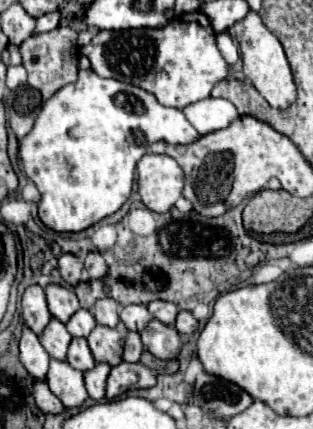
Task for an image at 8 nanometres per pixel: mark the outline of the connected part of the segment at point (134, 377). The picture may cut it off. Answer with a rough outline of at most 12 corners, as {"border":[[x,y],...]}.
{"border":[[144,364],[112,368],[106,398],[136,388],[152,388],[156,374]]}

